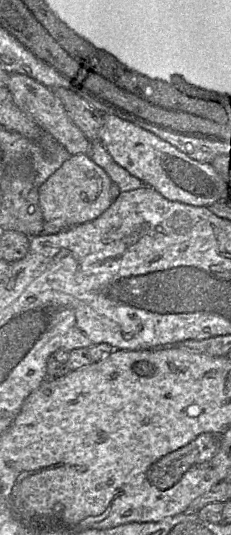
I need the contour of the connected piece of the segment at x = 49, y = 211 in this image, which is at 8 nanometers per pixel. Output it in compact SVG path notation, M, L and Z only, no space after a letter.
M72 155L40 187L39 204L43 219L73 227L90 223L100 217L113 203L110 195L112 180L88 155Z

